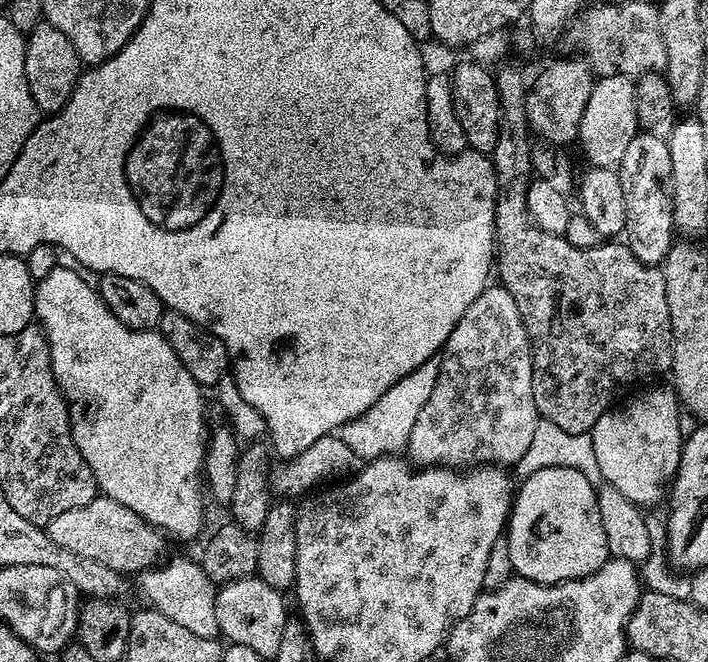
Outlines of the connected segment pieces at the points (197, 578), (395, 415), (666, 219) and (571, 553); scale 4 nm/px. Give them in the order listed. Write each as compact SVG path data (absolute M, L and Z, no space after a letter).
M195 559L170 560L139 573L140 588L148 595L147 603L156 611L166 614L170 622L178 622L178 626L190 630L190 634L198 634L198 638L217 639L221 635L216 613L217 585L200 569Z
M430 359L418 366L418 370L406 374L406 378L394 382L394 386L390 386L390 390L386 390L366 414L339 428L340 440L346 442L346 446L350 446L350 450L354 450L364 462L403 453L410 442L414 424L418 422L418 414L422 414L422 406L426 406L430 394L434 394L437 371L437 361Z
M638 131L627 147L618 171L626 197L627 246L645 264L663 265L677 235L672 205L672 163L667 139Z
M550 466L549 469L539 470L530 478L519 481L514 492L506 537L515 575L539 584L561 584L589 576L610 559L606 529L602 527L602 514L598 514L597 485L588 481L584 473L566 466Z

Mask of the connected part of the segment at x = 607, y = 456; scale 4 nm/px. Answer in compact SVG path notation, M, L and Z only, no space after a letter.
M668 387L648 388L622 404L609 408L598 422L594 422L591 430L601 481L622 490L630 502L641 506L656 504L663 496L665 499L676 479L684 449L686 432L680 429L681 402L675 391Z

